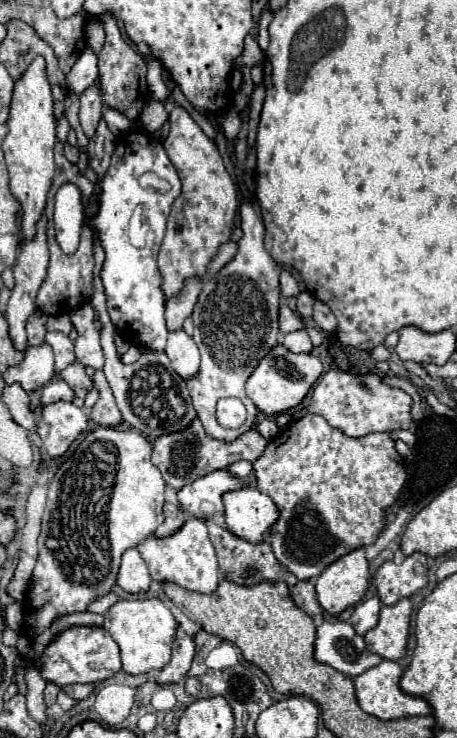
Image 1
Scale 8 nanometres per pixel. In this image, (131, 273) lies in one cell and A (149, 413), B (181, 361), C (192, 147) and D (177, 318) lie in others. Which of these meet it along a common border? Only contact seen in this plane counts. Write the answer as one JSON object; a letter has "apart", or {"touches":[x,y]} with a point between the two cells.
{"A":{"touches":[102,281]},"B":{"touches":[166,340]},"C":{"touches":[166,217]},"D":{"touches":[164,315]}}

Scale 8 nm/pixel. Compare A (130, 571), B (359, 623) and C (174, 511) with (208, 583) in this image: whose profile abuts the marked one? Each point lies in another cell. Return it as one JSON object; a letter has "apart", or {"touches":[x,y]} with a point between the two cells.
{"A":{"touches":[144,562]},"B":"apart","C":{"touches":[171,534]}}

